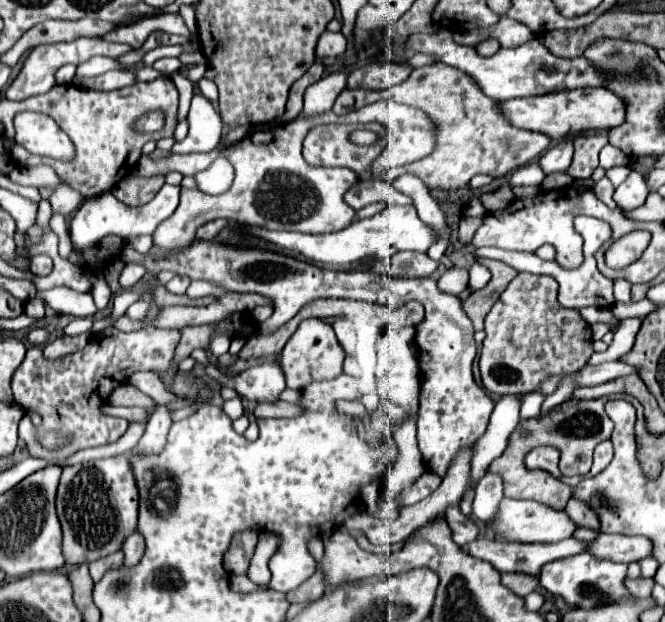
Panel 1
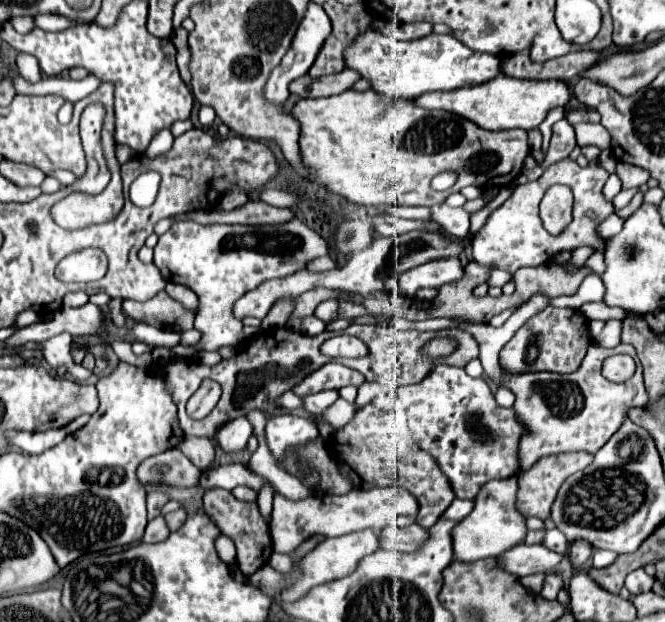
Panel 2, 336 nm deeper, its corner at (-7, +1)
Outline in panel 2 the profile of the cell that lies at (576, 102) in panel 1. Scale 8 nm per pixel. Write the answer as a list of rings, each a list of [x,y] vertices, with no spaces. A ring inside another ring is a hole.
[[[496,76],[488,84],[478,84],[472,88],[458,88],[456,92],[430,92],[414,98],[412,102],[428,110],[446,110],[458,114],[484,130],[510,130],[538,128],[546,118],[548,110],[556,106],[566,106],[570,100],[570,90],[560,80],[518,80],[510,76]]]

